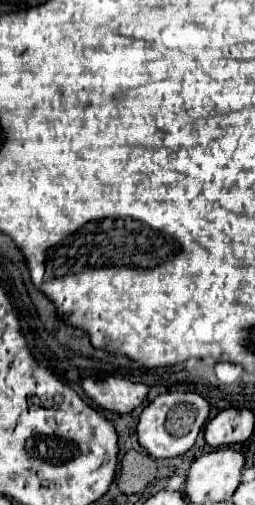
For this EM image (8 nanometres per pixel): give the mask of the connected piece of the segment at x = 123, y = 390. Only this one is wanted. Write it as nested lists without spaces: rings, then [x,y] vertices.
[[[88,377],[84,379],[82,389],[100,407],[116,413],[132,413],[148,393],[148,385],[134,383],[122,377],[106,377],[106,379]]]

